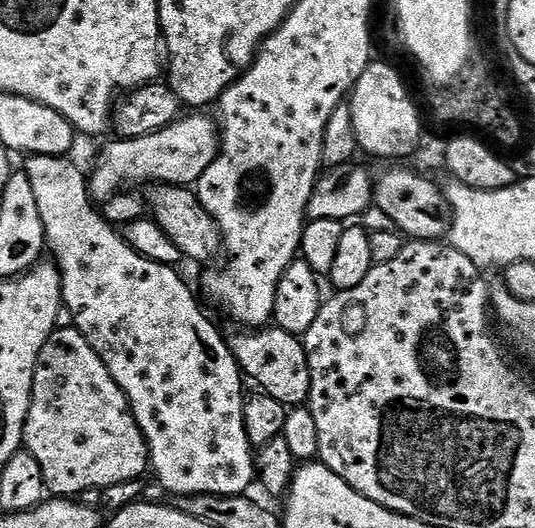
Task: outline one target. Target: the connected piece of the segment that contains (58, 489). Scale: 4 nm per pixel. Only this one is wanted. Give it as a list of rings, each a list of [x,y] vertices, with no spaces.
[[[58,327],[49,335],[39,354],[33,375],[33,397],[25,419],[23,448],[39,462],[46,489],[57,498],[77,498],[88,488],[106,488],[119,482],[141,480],[150,467],[149,448],[129,408],[128,398],[77,328]]]

